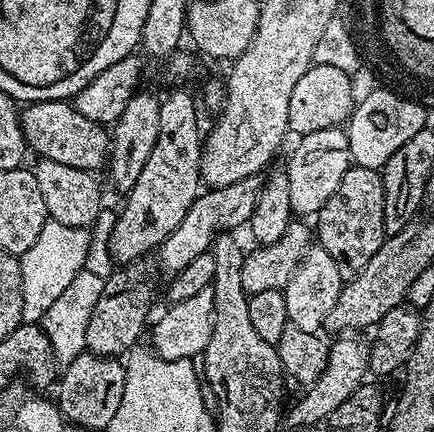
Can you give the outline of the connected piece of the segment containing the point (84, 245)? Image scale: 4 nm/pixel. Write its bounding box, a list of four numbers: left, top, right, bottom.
[20,218,90,323]

